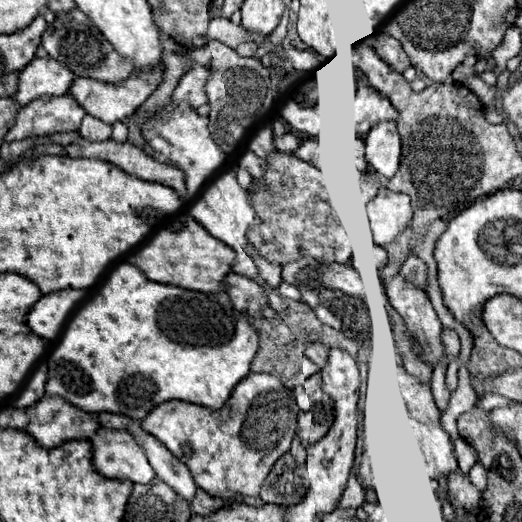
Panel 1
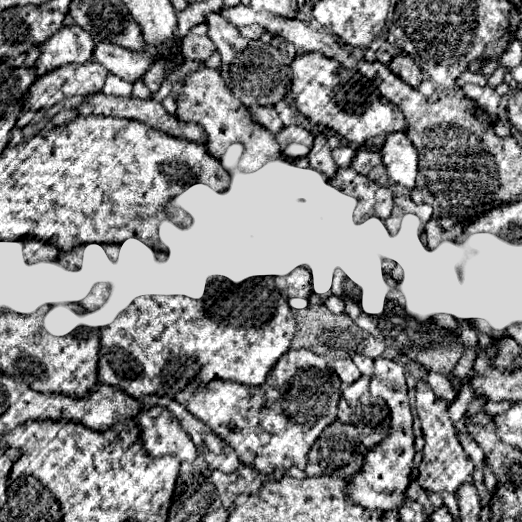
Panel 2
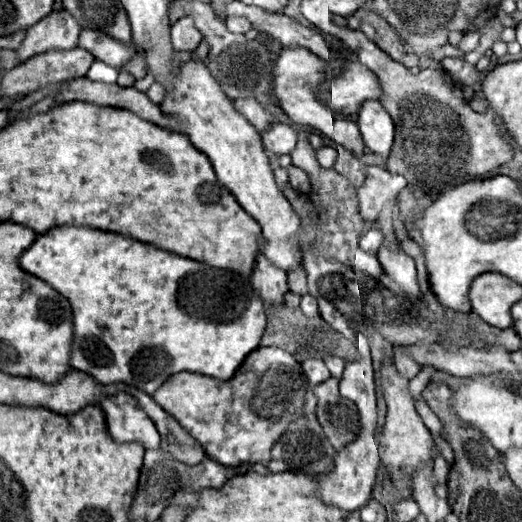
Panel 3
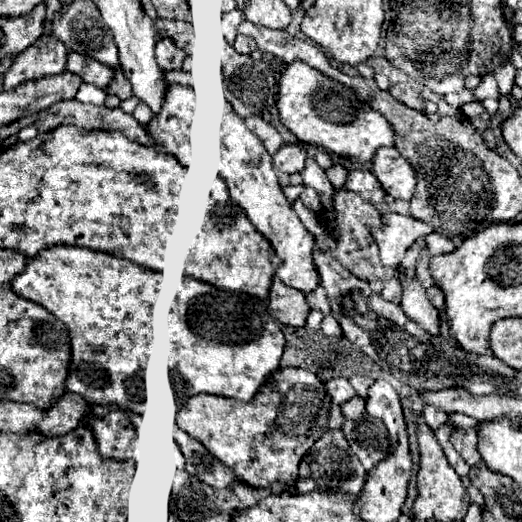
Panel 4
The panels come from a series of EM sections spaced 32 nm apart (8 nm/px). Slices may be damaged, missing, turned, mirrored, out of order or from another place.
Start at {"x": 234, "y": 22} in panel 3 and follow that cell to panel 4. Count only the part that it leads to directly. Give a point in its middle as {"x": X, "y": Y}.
{"x": 245, "y": 45}

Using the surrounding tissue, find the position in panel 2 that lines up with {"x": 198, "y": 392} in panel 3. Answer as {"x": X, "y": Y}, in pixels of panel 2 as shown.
{"x": 230, "y": 400}

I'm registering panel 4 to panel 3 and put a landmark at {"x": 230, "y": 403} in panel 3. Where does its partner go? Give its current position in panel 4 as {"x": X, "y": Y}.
{"x": 255, "y": 424}

